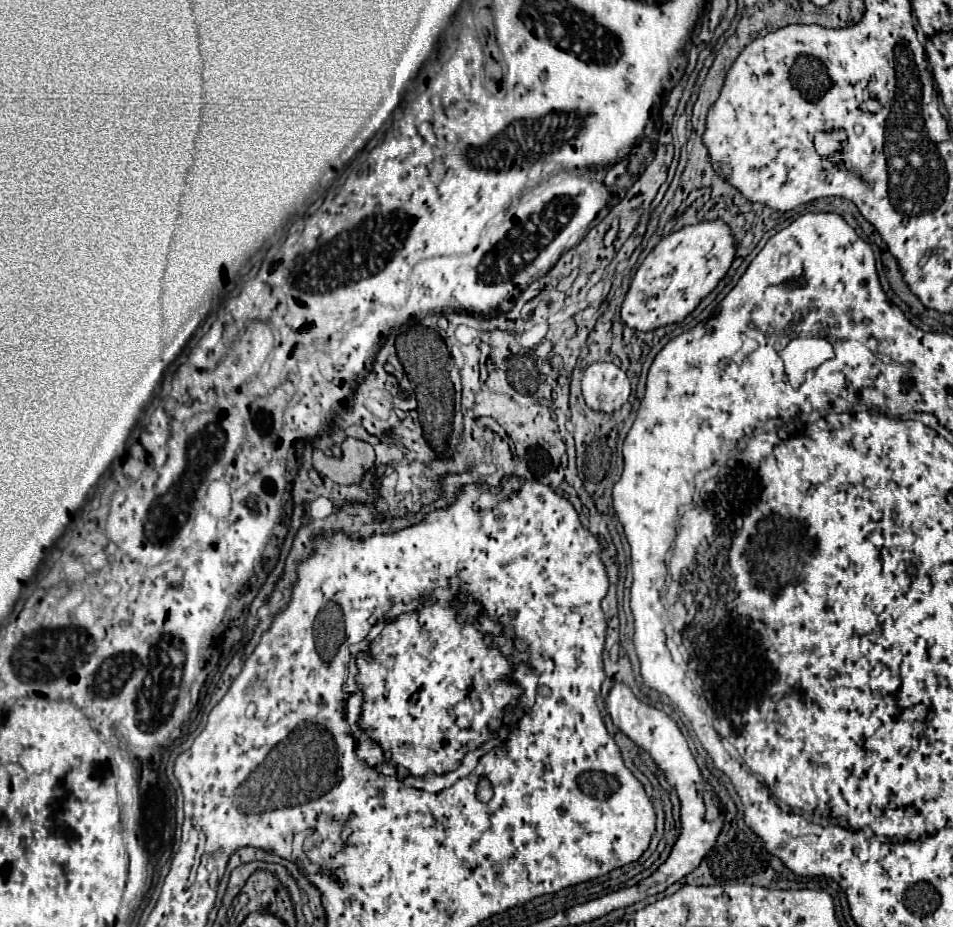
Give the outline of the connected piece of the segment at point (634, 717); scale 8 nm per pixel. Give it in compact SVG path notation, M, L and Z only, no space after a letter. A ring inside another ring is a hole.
M617 684L611 688L607 696L607 710L613 718L613 722L619 726L623 734L627 734L637 746L649 752L649 756L657 762L657 766L665 772L669 784L677 790L681 800L681 836L675 842L667 866L667 876L671 876L675 882L681 880L687 872L693 872L701 860L713 850L721 830L723 830L723 812L719 808L717 796L713 792L713 786L701 778L699 766L687 746L685 736L681 734L677 722L663 710L649 706L641 702L627 684ZM713 800L713 802L711 802ZM717 810L717 812L715 812Z

